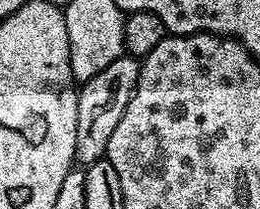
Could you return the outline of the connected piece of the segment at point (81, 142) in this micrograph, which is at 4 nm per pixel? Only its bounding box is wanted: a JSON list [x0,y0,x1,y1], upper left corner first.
[75,53,141,164]

